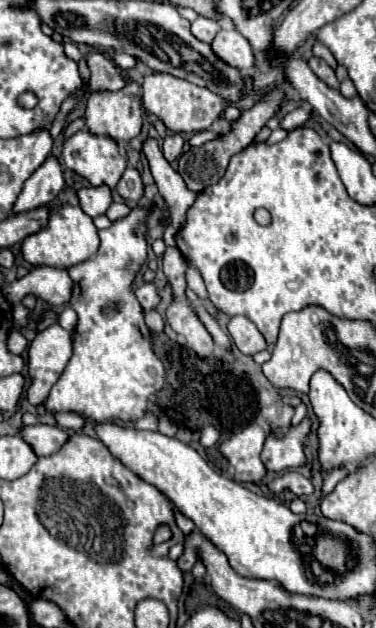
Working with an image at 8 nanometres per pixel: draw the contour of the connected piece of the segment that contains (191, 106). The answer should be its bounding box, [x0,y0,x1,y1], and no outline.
[142,73,224,133]

